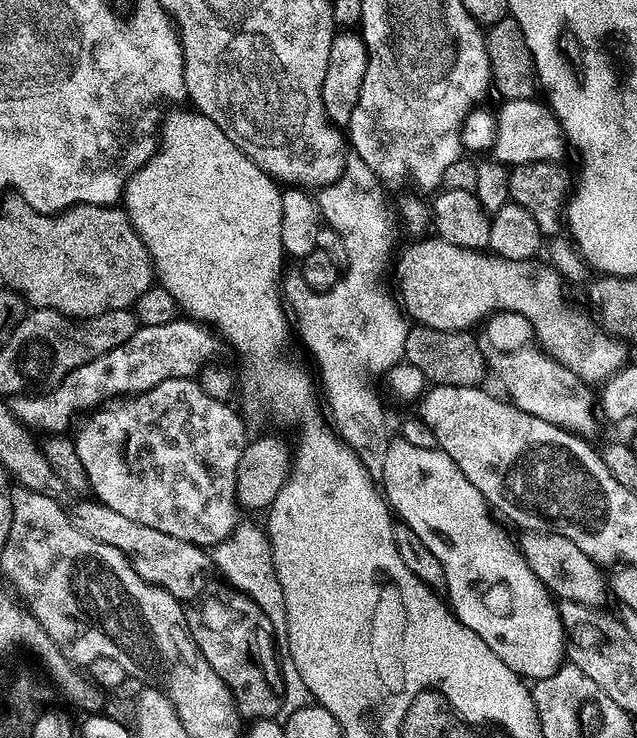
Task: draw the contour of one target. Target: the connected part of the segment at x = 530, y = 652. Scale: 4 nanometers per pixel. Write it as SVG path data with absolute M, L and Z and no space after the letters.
M403 438L393 439L386 450L385 470L382 472L381 481L384 499L388 501L389 509L394 513L395 519L414 530L414 533L418 534L418 538L429 548L430 554L434 554L445 568L446 582L448 583L447 595L452 596L452 600L450 599L452 613L463 624L470 626L470 630L474 630L474 634L478 634L478 638L482 638L482 642L486 642L486 646L490 646L490 650L494 650L494 654L498 654L498 658L502 658L502 662L506 662L506 666L510 666L510 670L514 670L525 681L535 682L542 678L550 678L550 674L557 672L565 663L566 647L564 628L560 621L558 607L554 603L554 597L548 587L536 577L534 570L530 570L526 558L520 552L517 541L513 537L511 540L504 533L503 526L505 527L505 525L503 523L500 523L501 525L495 524L492 521L493 513L490 511L490 505L484 495L476 489L474 482L470 482L470 478L466 478L466 474L462 474L462 470L458 470L456 463L439 448L423 449L422 446L412 445Z

